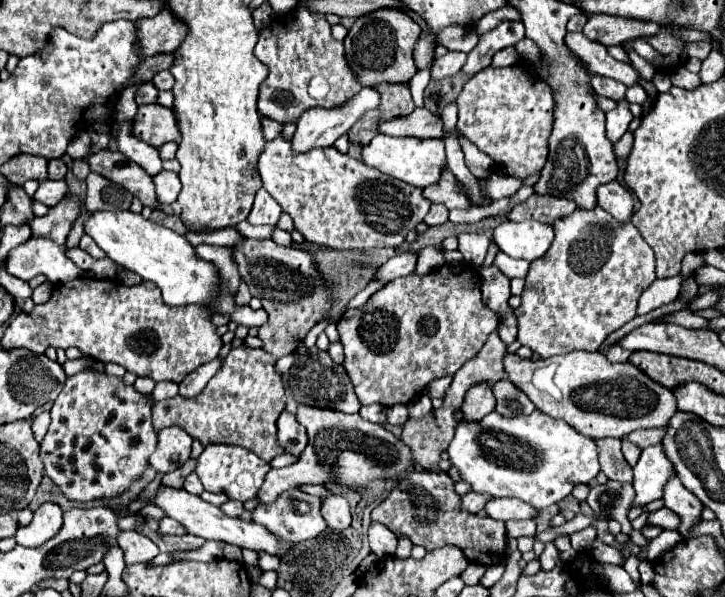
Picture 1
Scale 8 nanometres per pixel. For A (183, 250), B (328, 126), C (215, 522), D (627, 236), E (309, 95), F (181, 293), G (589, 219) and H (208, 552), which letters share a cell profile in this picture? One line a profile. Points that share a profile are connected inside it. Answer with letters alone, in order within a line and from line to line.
A F
B
C
D G
E
H

